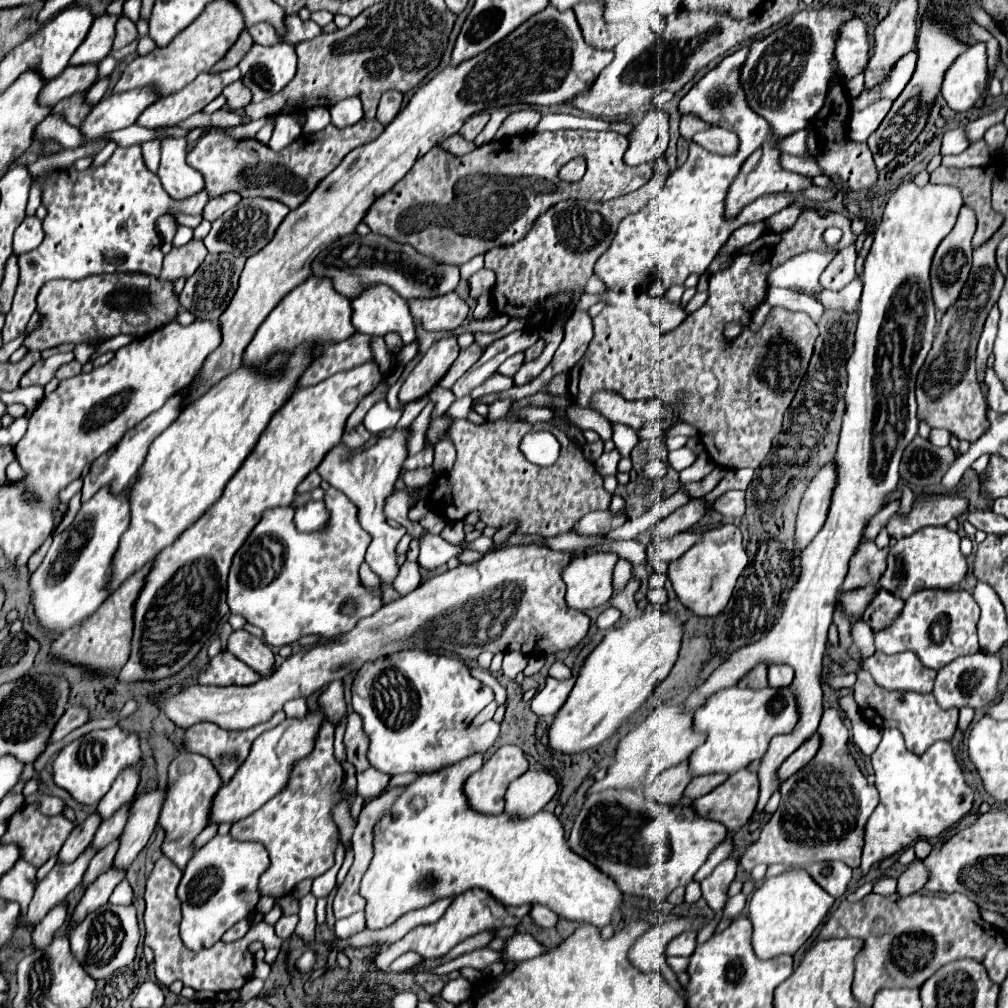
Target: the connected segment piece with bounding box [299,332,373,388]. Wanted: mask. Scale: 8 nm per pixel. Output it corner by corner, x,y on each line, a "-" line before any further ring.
355,334
349,340
337,342
329,346
321,358
313,362
313,366
307,370
307,374
301,378
299,388
313,386
325,378
329,378
335,372
355,368
367,360
373,360
373,352
369,346
369,336
365,334

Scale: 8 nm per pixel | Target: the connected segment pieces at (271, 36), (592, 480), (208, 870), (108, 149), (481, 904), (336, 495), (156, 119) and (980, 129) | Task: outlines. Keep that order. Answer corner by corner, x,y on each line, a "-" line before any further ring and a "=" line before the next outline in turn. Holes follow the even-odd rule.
255,24
255,26
249,26
247,28
251,38
255,40
255,44
261,44
261,46
273,46
277,44
277,32
273,32
273,28
269,28
269,24
=
501,418
495,422
487,420
485,424
477,426
477,424
471,424
469,420
455,420
453,426
449,428
449,440
455,444
457,458
455,458
453,468
435,480
435,488
439,488
443,492
439,500
433,498
433,502
431,502
435,512
441,510
441,516
445,520
457,522
457,520
463,520
469,512
479,510
483,514
483,522
487,526
503,528
515,520
515,522
519,522
517,532
521,532
521,534
537,534
539,532
539,536
557,536
561,532
567,532
577,520
581,520
581,516
595,512
595,510
607,510
611,504
612,495
603,490
603,480
595,472
595,466
583,460
583,452
571,440
565,440
565,434
559,428
555,428
553,422
539,422
539,426
549,430
561,444
561,454
559,454
557,462
553,466
545,466
545,468
531,464
519,450
519,442
521,442
523,434
531,430
529,422
509,422
509,420
=
229,834
215,836
203,848
195,850
177,894
183,904
181,940
189,950
211,948
239,920
253,914
261,894
259,876
269,868
269,856
261,842
237,842
=
109,142
107,146
95,156
91,166
97,167
101,164
104,164
110,158
110,156
113,154
116,148
117,144
115,142
=
469,890
461,896
457,896
457,900
451,902
451,906
447,908
447,912
441,916
439,922
435,924
429,924
429,926
419,926
411,932
407,932
401,940
393,942
391,946
387,948
381,948
373,960
371,960
371,968
373,970
379,970
379,972
387,972
391,962
395,958
399,958
401,954
405,952
417,952
421,958
425,960
431,960
431,958
443,958
455,944
463,942
465,938
477,934
477,932
483,932
483,930
491,930
491,928
501,928
501,926
517,926
525,914
529,914
529,910
533,906
521,906
521,908
507,908
507,918
503,920
497,920
491,912
489,912
489,902
491,902
491,896
485,896
481,890
=
329,488
323,498
327,512
329,512
329,524
317,532
299,532
293,524
293,508
269,508
263,512
259,524
251,530
243,546
237,550
237,556
233,556
233,564
227,579
227,604
233,614
241,614
249,624
259,626
265,632
265,642
269,646
285,646
293,644
301,636
321,636
321,638
333,638
339,634
349,632
355,628
355,624
371,616
377,608
381,608
381,598
369,594
361,582
359,582
359,566
365,560
367,546
371,542
371,536
361,528
357,520
357,506
335,488
-
269,540
281,544
281,564
273,562
273,554
269,550
-
345,602
353,602
355,610
351,614
343,614
341,606
=
231,68
219,74
201,74
197,80
187,84
181,92
165,96
151,108
147,108
137,124
145,128
169,128
187,120
191,114
201,112
211,100
215,100
223,88
239,80
239,68
=
1001,106
1001,108
997,108
995,112
991,112
991,114
987,114
987,116
981,116
981,118
977,118
975,122
969,122
969,124
965,126
969,140
971,140
971,142
977,142
977,140
981,140
987,128
995,126
997,122
1003,122
1003,118
1005,118
1005,112
1007,112
1007,106

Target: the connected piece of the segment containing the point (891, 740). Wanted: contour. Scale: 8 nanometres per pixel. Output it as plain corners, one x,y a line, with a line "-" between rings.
883,730
883,740
871,756
875,770
875,788
879,790
879,806
871,814
865,828
865,848
861,876
867,876
871,864
901,852
921,838
939,836
957,824
973,808
973,790
967,786
961,766
951,744
937,742
925,754
917,756
905,748
901,732

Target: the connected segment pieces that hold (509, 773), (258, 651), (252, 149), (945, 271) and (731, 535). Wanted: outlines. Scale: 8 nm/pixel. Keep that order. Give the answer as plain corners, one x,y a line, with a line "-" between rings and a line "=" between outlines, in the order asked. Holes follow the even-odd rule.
501,748
497,750
465,784
465,794
469,804
483,814
501,814
505,788
511,780
527,772
527,758
521,748
=
235,630
229,636
227,650
241,662
245,662
249,668
253,668
257,674
263,676
271,674
271,668
275,664
271,648
261,638
255,638
247,630
=
361,120
353,126
347,126
345,130
329,124
321,132
301,134
291,146
283,148
281,152
273,152
259,140
237,140
225,134
223,130
209,130
205,136
199,138
195,148
189,150
187,164
203,172
205,190
209,198
217,198
225,192
237,192
241,194
241,198
263,196
279,200
291,210
295,210
307,200
307,196
317,188
317,184
341,164
341,160
351,150
369,144
379,136
379,132
383,132
383,124
379,124
377,120
-
251,168
261,168
261,174
251,174
=
959,212
959,220
955,224
955,228
949,232
949,236
939,244
935,258
933,258
933,266
931,266
931,286
933,286
933,300
939,312
943,312
943,308
949,308
949,304
953,304
953,300
957,300
969,270
971,270
971,238
975,234
975,212
=
733,524
721,526
717,530
709,530
703,534
701,544
695,544
685,552
679,560
669,564
669,580
673,584
673,590
679,598
679,602
691,610
695,616
717,616
727,606
735,582
741,576
741,572
747,566
747,554
741,544
741,530

